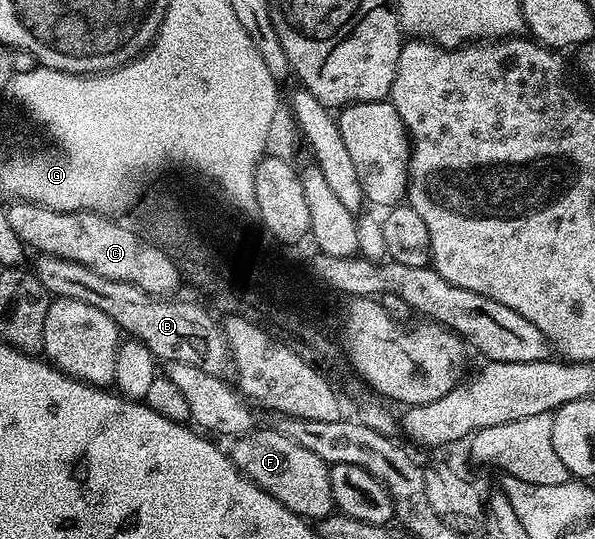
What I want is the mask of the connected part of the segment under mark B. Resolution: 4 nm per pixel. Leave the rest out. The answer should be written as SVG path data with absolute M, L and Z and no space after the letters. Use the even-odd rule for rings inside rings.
M37 254L34 270L38 281L47 289L49 296L73 298L94 305L114 321L125 336L142 341L146 349L165 364L185 363L194 365L206 373L227 376L230 369L230 352L219 322L212 320L213 312L207 306L187 303L177 297L157 297L146 293L138 285L126 281L110 281L94 269L66 261L62 257Z

